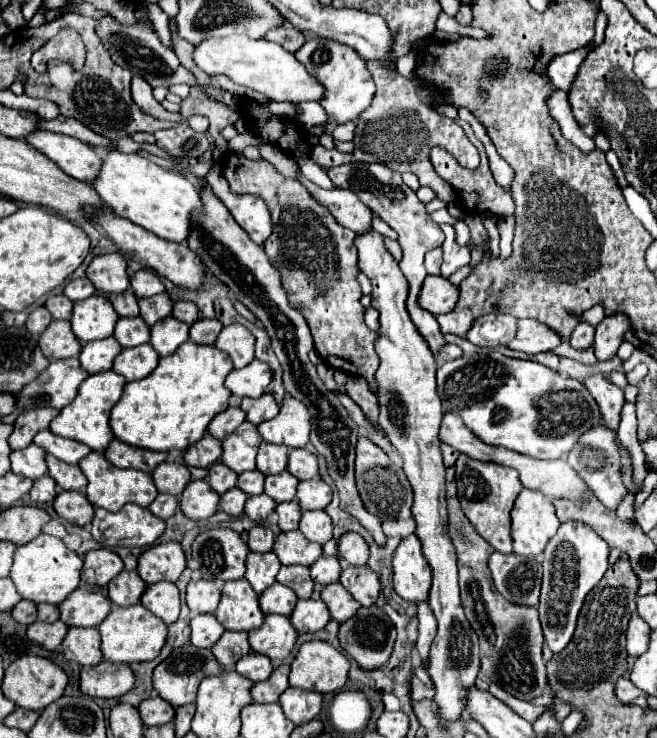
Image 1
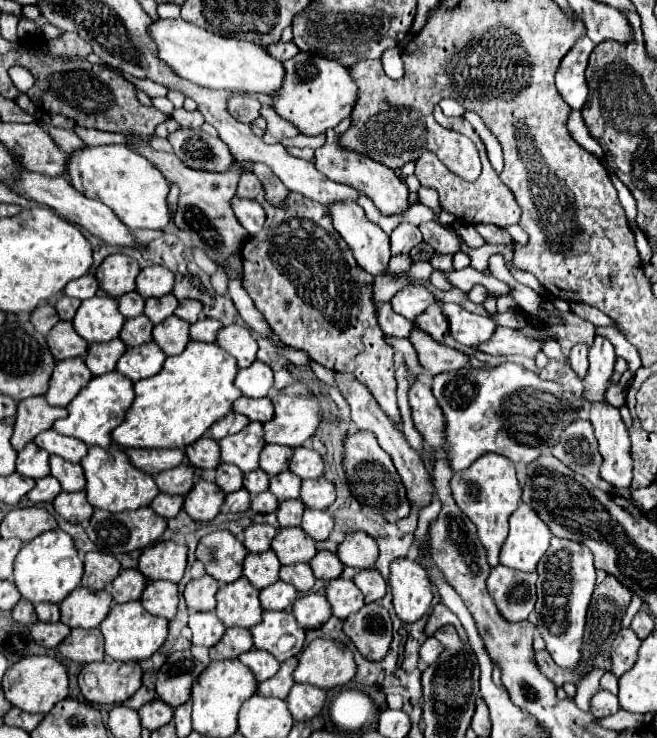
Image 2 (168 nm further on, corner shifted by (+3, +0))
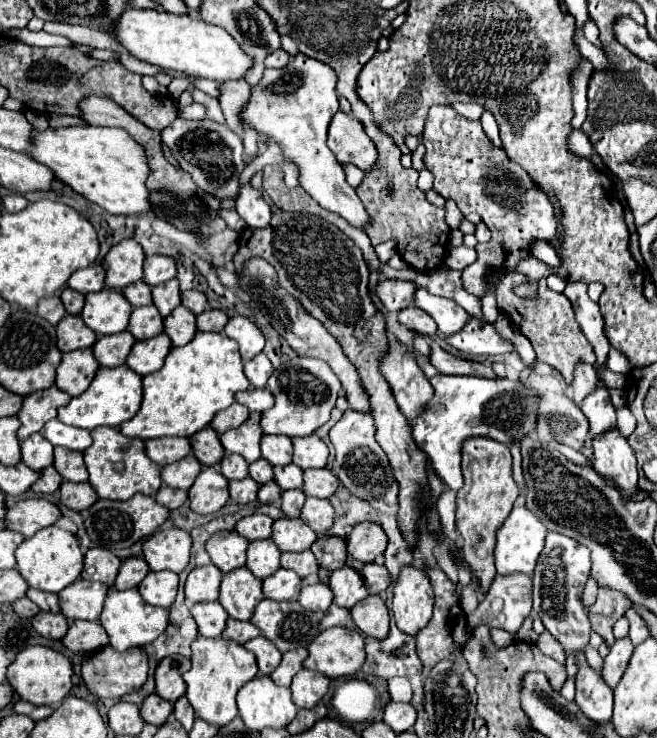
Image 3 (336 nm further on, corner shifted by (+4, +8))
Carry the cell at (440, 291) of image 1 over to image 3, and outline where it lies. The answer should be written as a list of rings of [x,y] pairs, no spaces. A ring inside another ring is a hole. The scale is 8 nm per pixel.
[[[381,279],[375,287],[375,293],[383,301],[387,311],[401,311],[415,303],[417,285],[413,281],[399,279]]]

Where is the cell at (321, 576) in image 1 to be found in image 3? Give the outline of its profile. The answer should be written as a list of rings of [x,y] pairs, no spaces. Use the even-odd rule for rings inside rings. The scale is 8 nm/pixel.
[[[323,535],[319,537],[313,547],[311,547],[313,555],[317,557],[319,565],[327,567],[329,571],[335,571],[339,567],[345,565],[347,559],[347,547],[345,547],[345,539],[341,537],[333,537],[333,535]]]

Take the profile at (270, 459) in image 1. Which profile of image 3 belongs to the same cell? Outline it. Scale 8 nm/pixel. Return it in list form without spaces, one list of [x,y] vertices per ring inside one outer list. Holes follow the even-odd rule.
[[[263,435],[261,453],[271,465],[287,465],[293,455],[291,439],[287,435]]]

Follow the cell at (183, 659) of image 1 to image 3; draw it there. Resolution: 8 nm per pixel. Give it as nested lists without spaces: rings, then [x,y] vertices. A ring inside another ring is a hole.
[[[169,655],[159,661],[155,671],[155,687],[157,695],[175,703],[181,695],[185,695],[183,673],[191,669],[191,659],[185,655]]]

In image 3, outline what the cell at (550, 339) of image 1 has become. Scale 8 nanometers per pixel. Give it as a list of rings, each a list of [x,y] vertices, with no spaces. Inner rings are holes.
[[[471,319],[463,331],[447,337],[447,343],[463,353],[475,355],[499,355],[511,353],[515,347],[511,341],[503,339],[497,329],[485,319]]]

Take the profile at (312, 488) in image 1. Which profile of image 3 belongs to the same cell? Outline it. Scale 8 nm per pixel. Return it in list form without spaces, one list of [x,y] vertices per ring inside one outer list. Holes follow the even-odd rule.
[[[307,469],[303,473],[305,483],[303,483],[303,493],[307,497],[319,497],[319,499],[329,499],[337,487],[339,487],[339,479],[327,469]]]

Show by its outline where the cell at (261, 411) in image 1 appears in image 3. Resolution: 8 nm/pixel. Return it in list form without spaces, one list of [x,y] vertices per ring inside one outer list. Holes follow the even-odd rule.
[[[247,389],[247,391],[239,391],[239,395],[235,395],[235,399],[245,405],[249,411],[267,411],[273,407],[273,395],[269,393],[269,389]]]

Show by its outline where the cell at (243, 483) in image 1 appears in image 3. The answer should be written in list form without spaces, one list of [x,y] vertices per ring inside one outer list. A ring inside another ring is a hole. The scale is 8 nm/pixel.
[[[257,459],[255,463],[249,465],[249,477],[255,479],[259,485],[263,485],[273,479],[273,465],[267,463],[265,459]]]

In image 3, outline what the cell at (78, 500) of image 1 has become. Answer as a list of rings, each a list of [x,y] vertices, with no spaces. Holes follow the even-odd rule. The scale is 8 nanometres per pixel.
[[[63,481],[59,487],[61,493],[61,503],[73,511],[83,511],[89,509],[99,497],[97,493],[91,489],[89,483],[71,483],[71,481]]]

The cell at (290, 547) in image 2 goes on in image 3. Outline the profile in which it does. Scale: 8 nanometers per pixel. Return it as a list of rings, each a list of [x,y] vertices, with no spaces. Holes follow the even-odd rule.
[[[281,517],[273,523],[273,541],[279,551],[305,551],[317,539],[317,533],[311,531],[301,519]]]

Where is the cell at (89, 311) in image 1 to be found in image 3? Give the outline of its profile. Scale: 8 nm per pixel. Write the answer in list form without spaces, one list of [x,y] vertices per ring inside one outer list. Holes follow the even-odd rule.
[[[103,289],[99,293],[85,295],[85,307],[81,311],[81,319],[97,335],[111,335],[125,331],[129,315],[131,305],[119,291]]]

